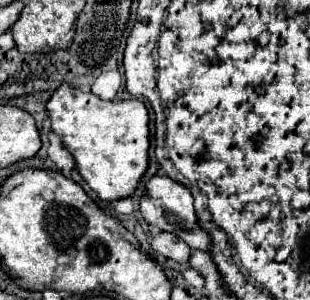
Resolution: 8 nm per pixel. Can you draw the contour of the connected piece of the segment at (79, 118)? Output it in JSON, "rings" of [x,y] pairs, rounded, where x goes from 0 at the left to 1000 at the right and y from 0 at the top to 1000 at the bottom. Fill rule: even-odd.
{"rings":[[[203,273],[158,327],[152,373],[171,440],[242,527],[268,600],[326,667],[423,653],[481,547],[481,387],[455,333],[326,333]]]}

